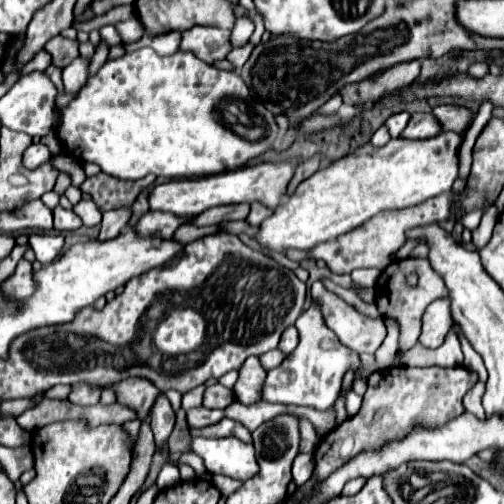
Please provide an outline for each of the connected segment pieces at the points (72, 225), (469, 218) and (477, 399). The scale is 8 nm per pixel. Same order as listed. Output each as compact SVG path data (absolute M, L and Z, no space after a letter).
M62 206L54 208L54 228L58 232L72 232L80 226L82 226L82 220L72 210L66 210Z
M474 210L474 212L470 212L470 214L464 214L464 216L456 214L456 222L460 222L460 224L462 224L464 228L468 228L468 230L474 230L474 228L478 228L482 214L484 214L482 210Z
M478 382L466 396L464 396L464 408L474 414L476 418L484 416L484 408L482 408L482 394L484 394L484 382Z

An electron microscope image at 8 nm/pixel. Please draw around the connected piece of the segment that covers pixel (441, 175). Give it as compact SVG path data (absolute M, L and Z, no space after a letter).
M440 132L426 140L392 138L380 148L368 142L304 180L288 202L262 222L256 240L276 252L286 248L312 250L316 244L338 238L384 210L422 204L422 200L452 188L458 178L458 150L462 142L462 136L456 132Z

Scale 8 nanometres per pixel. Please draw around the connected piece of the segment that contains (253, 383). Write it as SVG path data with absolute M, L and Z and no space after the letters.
M256 356L248 358L242 368L240 368L240 378L234 386L236 398L242 404L252 404L258 402L262 396L262 384L266 378L266 370L260 366L260 360Z

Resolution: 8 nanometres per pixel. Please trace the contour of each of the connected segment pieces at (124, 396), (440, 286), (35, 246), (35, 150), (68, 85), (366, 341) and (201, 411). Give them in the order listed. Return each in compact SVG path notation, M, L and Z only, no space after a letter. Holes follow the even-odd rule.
M128 378L128 380L122 380L108 388L114 390L118 404L136 412L140 422L146 420L152 402L160 394L160 390L154 384L150 384L150 380L146 380L146 378Z
M404 258L404 260L396 260L394 264L390 264L378 278L376 282L376 306L380 310L380 314L384 318L390 318L398 324L400 336L398 336L398 352L406 352L410 350L416 342L418 342L418 334L420 334L420 324L422 324L422 314L426 310L426 306L434 300L440 298L448 298L448 290L442 282L442 278L430 268L428 260L418 260L418 258ZM408 272L416 272L418 274L418 284L414 288L406 286L404 278Z
M30 234L30 246L40 264L50 264L64 246L62 234Z
M38 142L38 144L32 144L32 146L26 148L26 152L24 152L24 166L26 168L38 168L40 164L48 162L50 158L52 158L52 154L50 154L48 146Z
M76 58L70 66L62 70L62 80L66 92L78 92L88 80L88 60Z
M314 282L312 298L320 300L320 310L326 326L338 336L338 340L358 354L374 354L386 338L386 326L382 318L370 318L358 312L354 306L328 292L322 282Z
M194 408L194 410L188 410L188 424L192 428L204 428L204 426L210 426L210 424L218 424L218 420L224 418L224 410L210 410L210 408Z

